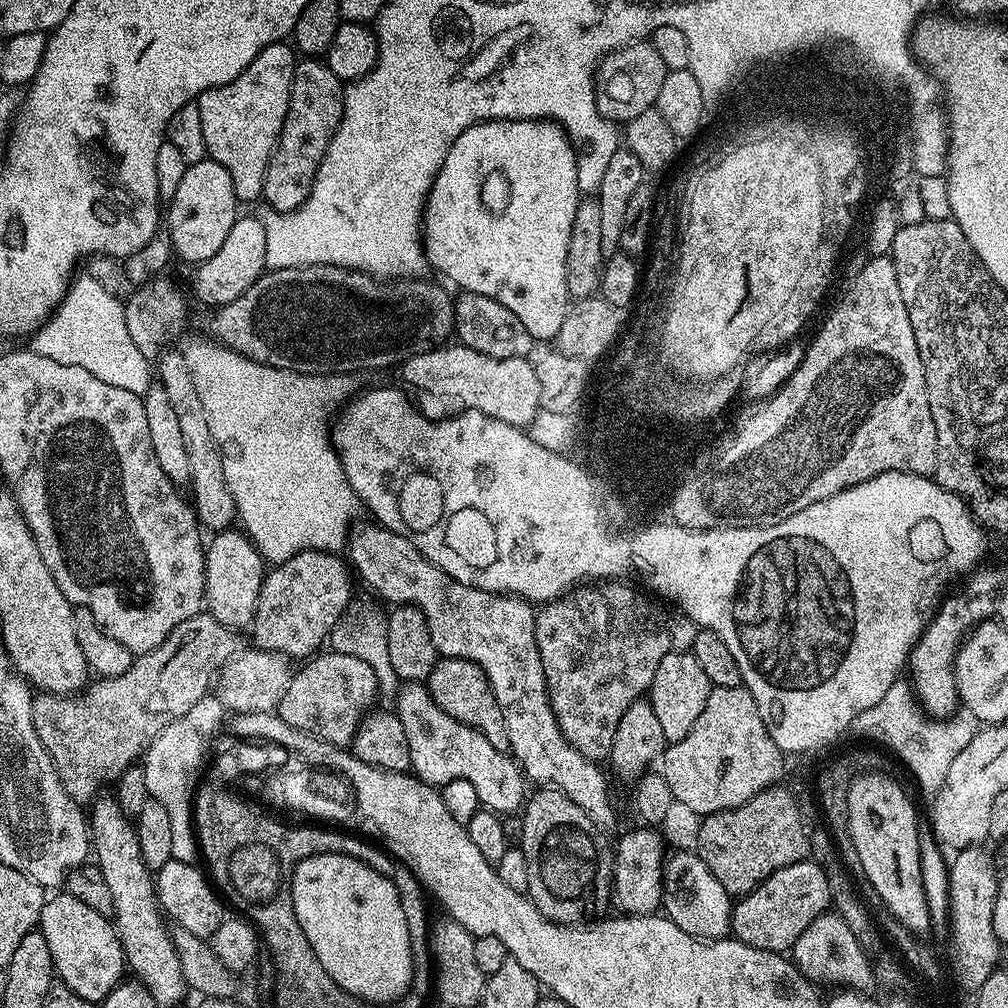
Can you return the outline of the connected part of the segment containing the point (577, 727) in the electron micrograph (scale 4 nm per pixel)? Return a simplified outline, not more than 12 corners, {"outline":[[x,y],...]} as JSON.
{"outline":[[628,582],[536,615],[562,734],[607,761],[698,625]]}

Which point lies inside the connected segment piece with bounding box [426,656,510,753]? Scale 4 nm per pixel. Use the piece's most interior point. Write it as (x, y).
(460, 688)

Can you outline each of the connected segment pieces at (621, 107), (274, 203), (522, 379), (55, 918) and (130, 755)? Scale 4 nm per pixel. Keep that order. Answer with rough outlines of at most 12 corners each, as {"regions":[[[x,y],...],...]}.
{"regions":[[[651,42],[598,65],[596,105],[613,122],[654,107],[668,67]],[[304,58],[266,170],[274,212],[301,208],[342,122],[345,85]],[[461,344],[405,360],[403,378],[528,427],[543,403],[527,357]],[[45,899],[38,930],[55,975],[99,1005],[126,972],[108,916]],[[207,611],[118,678],[33,695],[66,794],[91,805],[238,651]]]}

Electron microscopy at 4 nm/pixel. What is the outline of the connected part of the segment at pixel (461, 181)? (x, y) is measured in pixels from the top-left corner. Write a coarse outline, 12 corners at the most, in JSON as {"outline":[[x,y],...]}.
{"outline":[[482,120],[422,243],[457,289],[555,341],[582,193],[568,133]]}

